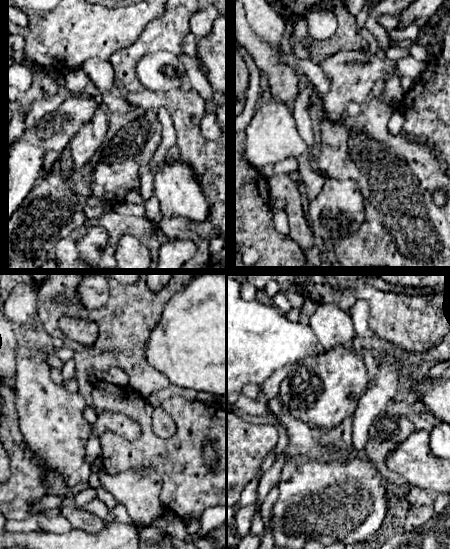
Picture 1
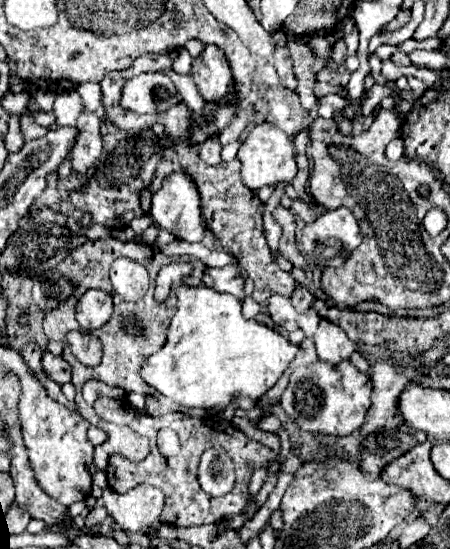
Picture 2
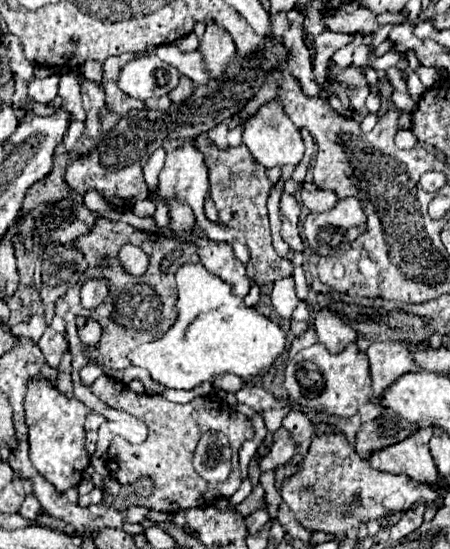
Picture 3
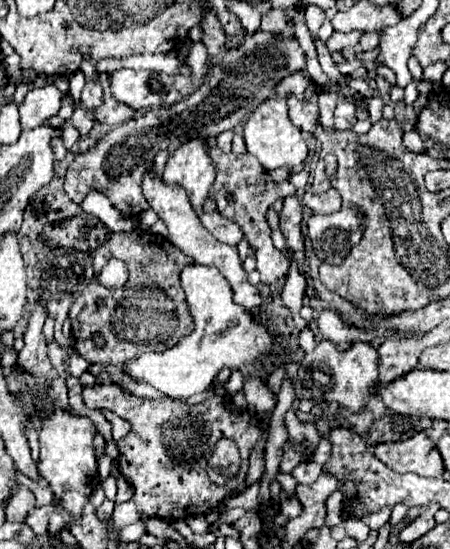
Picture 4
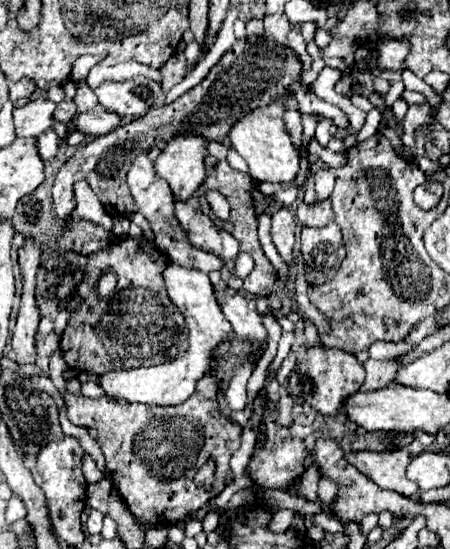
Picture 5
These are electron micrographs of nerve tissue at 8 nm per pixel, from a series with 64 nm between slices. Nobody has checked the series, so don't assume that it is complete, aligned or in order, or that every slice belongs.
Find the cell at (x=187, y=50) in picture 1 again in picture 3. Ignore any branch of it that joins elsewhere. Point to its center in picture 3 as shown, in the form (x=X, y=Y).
(x=190, y=43)

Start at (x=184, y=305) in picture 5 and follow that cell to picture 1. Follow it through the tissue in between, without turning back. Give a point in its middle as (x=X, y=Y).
(x=210, y=340)

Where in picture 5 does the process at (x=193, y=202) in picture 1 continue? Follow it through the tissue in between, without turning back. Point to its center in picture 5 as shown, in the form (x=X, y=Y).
(x=180, y=164)

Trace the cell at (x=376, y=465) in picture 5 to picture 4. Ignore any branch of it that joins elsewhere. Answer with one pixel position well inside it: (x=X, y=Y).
(x=420, y=455)

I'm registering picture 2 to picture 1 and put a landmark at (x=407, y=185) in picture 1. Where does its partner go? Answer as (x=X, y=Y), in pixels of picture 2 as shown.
(x=402, y=212)

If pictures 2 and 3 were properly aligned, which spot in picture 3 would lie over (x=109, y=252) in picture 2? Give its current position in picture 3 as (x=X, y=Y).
(x=113, y=234)

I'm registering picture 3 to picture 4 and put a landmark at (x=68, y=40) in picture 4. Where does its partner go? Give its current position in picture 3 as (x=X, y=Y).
(x=69, y=29)

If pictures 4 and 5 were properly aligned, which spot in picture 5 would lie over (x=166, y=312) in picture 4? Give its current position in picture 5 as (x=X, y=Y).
(x=155, y=320)

